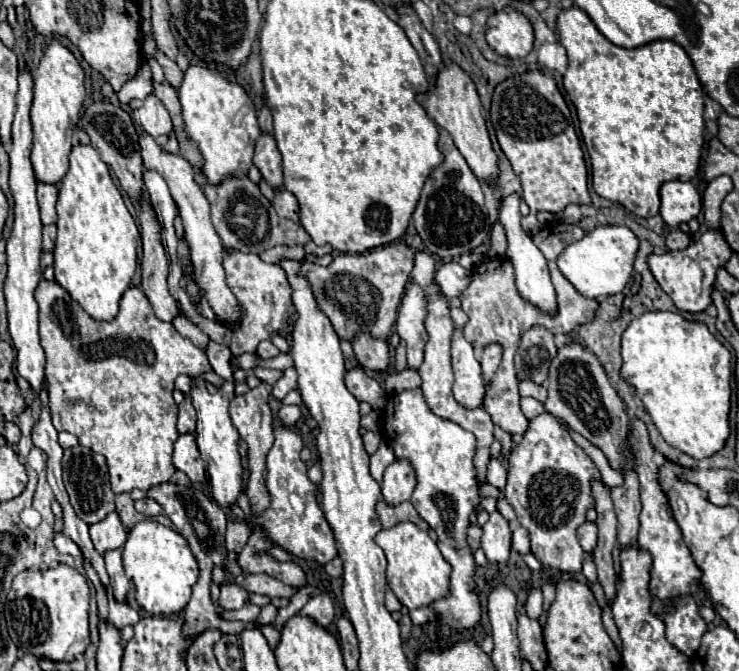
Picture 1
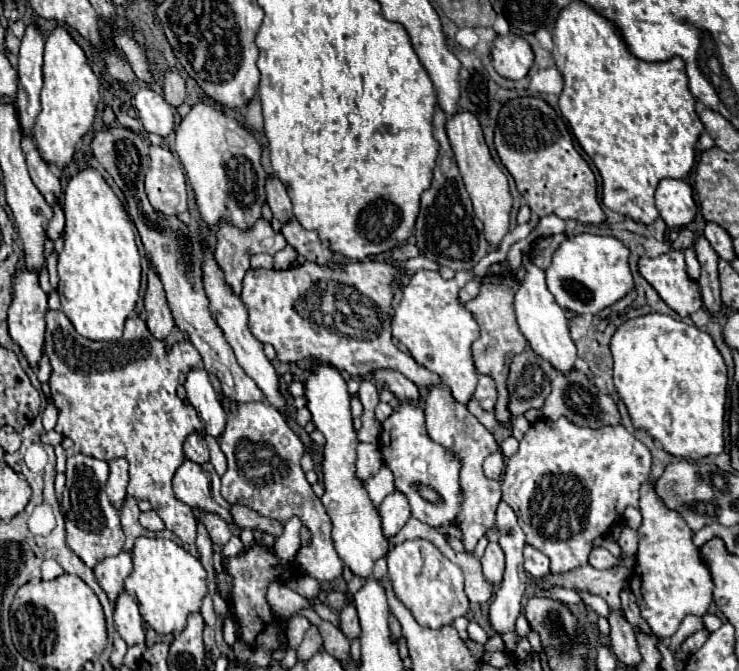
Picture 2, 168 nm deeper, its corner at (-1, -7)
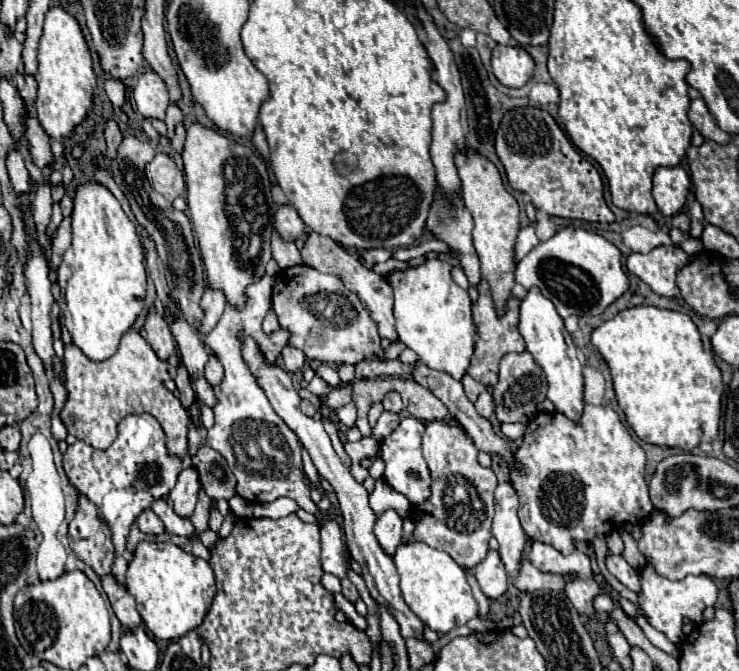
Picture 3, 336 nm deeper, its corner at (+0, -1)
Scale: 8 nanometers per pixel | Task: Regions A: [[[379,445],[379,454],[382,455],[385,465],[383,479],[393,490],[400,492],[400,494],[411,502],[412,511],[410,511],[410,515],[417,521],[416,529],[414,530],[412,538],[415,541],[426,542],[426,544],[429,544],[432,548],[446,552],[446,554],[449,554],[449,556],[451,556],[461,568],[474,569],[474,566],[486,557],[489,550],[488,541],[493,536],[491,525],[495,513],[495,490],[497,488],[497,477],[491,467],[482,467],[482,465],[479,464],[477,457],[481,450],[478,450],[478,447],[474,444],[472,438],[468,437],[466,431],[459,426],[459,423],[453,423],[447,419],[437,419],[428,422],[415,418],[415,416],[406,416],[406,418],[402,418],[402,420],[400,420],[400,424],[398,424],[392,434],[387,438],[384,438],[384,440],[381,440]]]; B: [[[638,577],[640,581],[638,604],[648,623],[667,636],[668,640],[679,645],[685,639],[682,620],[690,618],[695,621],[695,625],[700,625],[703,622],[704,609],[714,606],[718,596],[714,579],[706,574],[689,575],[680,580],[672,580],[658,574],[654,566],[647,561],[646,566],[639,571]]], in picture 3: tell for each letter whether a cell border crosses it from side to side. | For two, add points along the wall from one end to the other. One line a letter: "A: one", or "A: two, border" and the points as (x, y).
A: two, border (425, 421), (420, 449), (431, 476), (430, 495), (426, 501), (411, 505)
B: one

